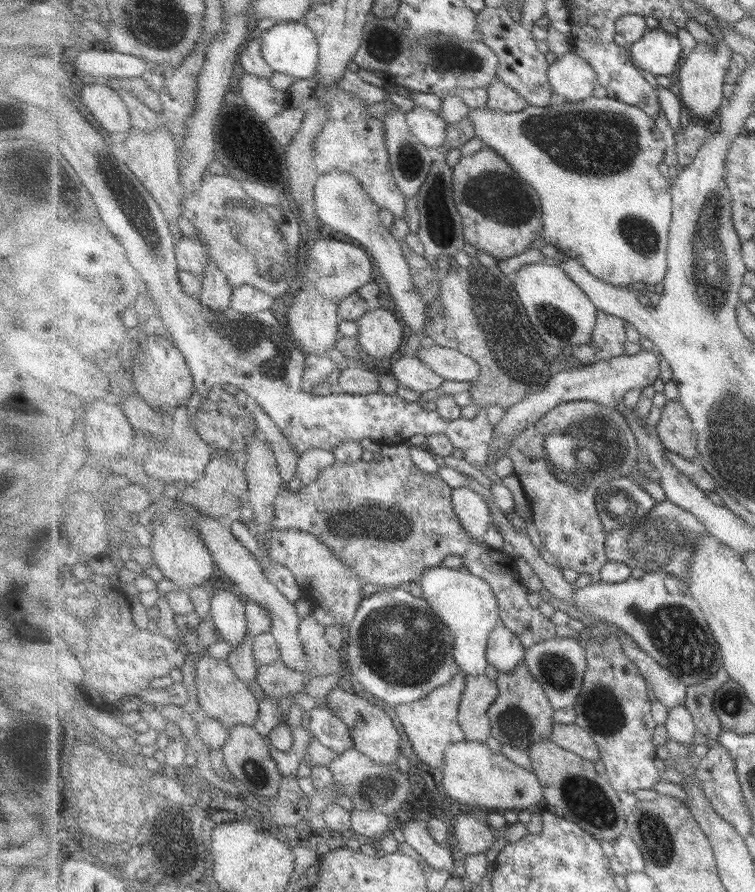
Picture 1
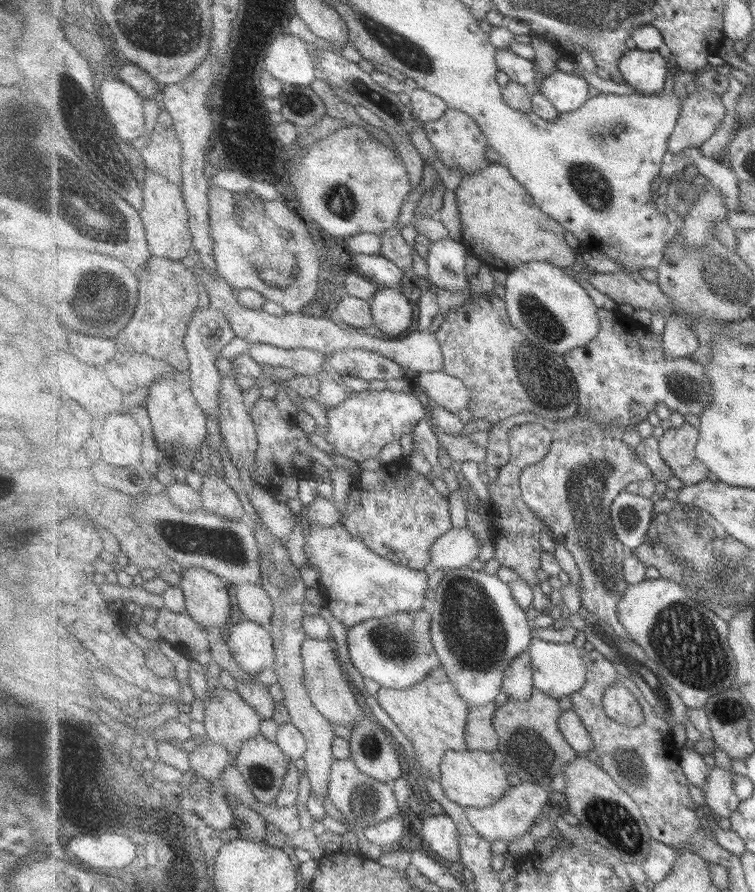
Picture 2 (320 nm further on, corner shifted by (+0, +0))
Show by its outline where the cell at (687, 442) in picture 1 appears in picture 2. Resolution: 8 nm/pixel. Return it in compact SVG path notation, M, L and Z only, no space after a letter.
M686 422L680 427L670 427L659 437L660 454L684 486L703 482L709 476L710 469L698 460L696 453L700 437L700 427Z

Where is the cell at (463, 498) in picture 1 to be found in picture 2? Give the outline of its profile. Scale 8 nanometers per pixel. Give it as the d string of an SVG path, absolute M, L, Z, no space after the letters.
M468 527L455 528L440 536L431 547L431 570L451 571L469 567L480 552L480 540Z

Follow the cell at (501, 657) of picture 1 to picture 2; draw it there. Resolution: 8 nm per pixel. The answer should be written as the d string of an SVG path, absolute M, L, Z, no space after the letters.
M529 651L516 658L506 669L504 692L515 700L527 702L534 694L534 667Z

